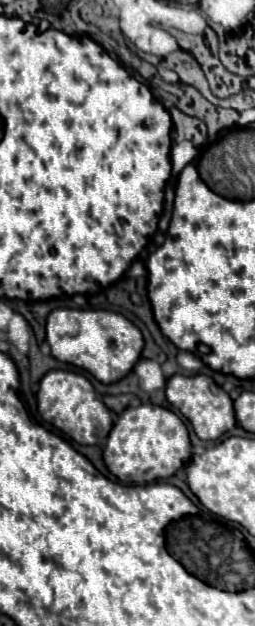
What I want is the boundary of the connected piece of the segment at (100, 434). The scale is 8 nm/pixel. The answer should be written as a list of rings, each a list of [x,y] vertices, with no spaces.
[[[49,371],[41,379],[37,393],[37,409],[47,423],[57,427],[61,433],[71,437],[79,445],[105,443],[107,433],[111,429],[109,409],[103,405],[89,379],[73,371]]]

